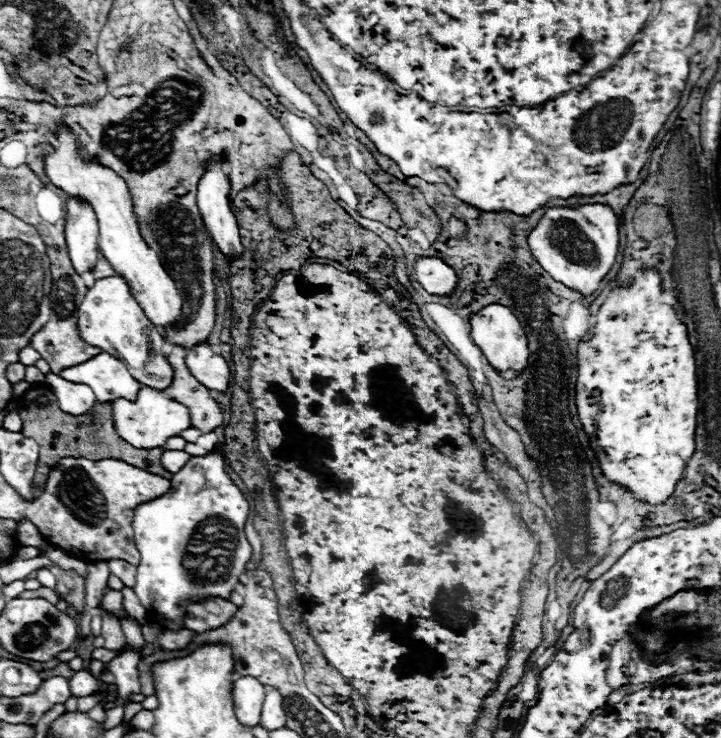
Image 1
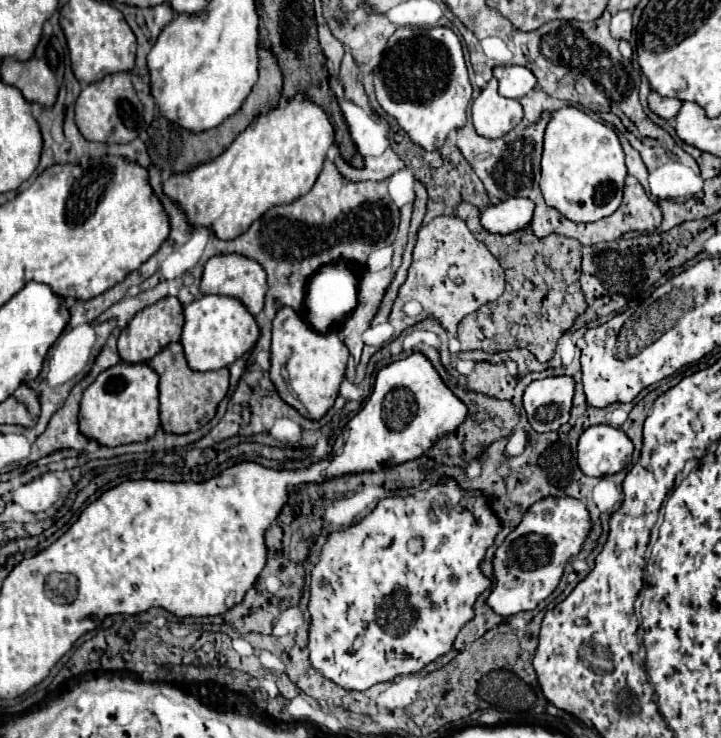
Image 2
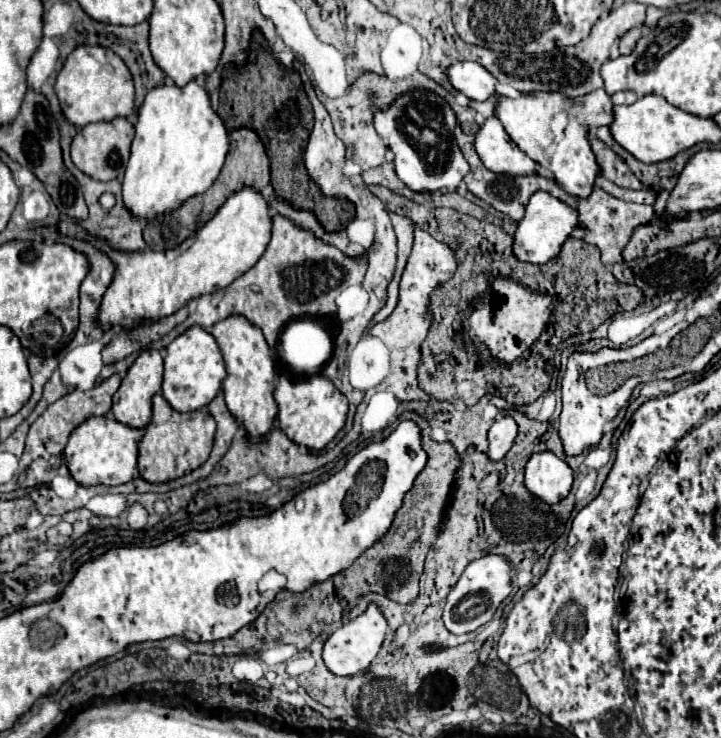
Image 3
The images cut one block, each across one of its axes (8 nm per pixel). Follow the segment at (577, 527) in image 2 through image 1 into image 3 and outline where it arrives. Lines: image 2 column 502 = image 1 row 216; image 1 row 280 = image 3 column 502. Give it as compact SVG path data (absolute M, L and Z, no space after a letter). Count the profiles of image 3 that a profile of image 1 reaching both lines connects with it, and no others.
M490 554L478 558L476 562L470 562L446 598L446 606L442 614L446 630L450 630L452 634L474 632L478 626L486 624L492 618L500 602L506 600L510 592L512 592L512 566L508 566L504 558Z

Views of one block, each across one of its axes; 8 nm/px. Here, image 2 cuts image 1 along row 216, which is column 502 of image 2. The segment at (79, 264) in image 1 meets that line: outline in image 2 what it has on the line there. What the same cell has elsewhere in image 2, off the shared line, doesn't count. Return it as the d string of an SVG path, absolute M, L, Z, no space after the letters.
M498 66L492 72L498 80L498 92L504 98L522 98L536 88L534 74L524 66Z

